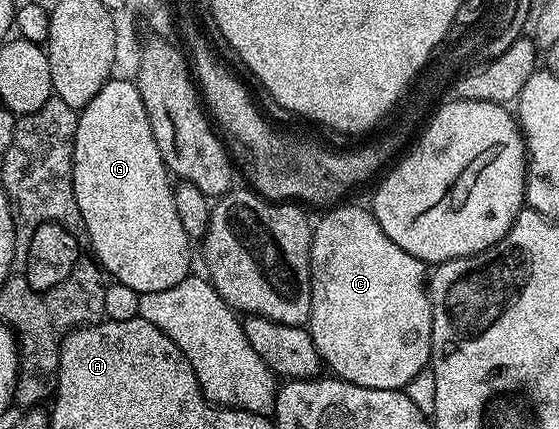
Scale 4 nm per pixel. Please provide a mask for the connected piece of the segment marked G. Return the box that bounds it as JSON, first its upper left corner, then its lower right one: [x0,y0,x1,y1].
[73,77,191,295]

